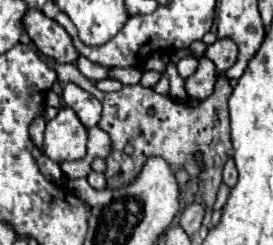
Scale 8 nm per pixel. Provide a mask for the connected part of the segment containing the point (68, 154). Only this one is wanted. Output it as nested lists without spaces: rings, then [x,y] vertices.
[[[63,106],[59,114],[47,122],[45,128],[45,154],[57,162],[69,162],[79,160],[85,156],[85,144],[87,144],[87,128],[79,124],[79,118],[71,108]]]

